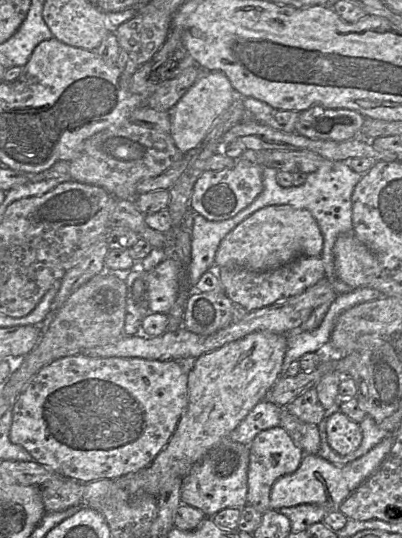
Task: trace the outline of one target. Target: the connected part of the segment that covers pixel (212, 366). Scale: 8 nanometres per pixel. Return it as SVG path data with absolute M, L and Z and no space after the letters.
M258 331L196 358L188 372L187 406L166 447L149 466L138 472L85 484L83 505L100 511L102 503L108 498L128 501L144 493L158 496L168 481L186 477L197 461L228 438L281 377L287 340L288 334Z

